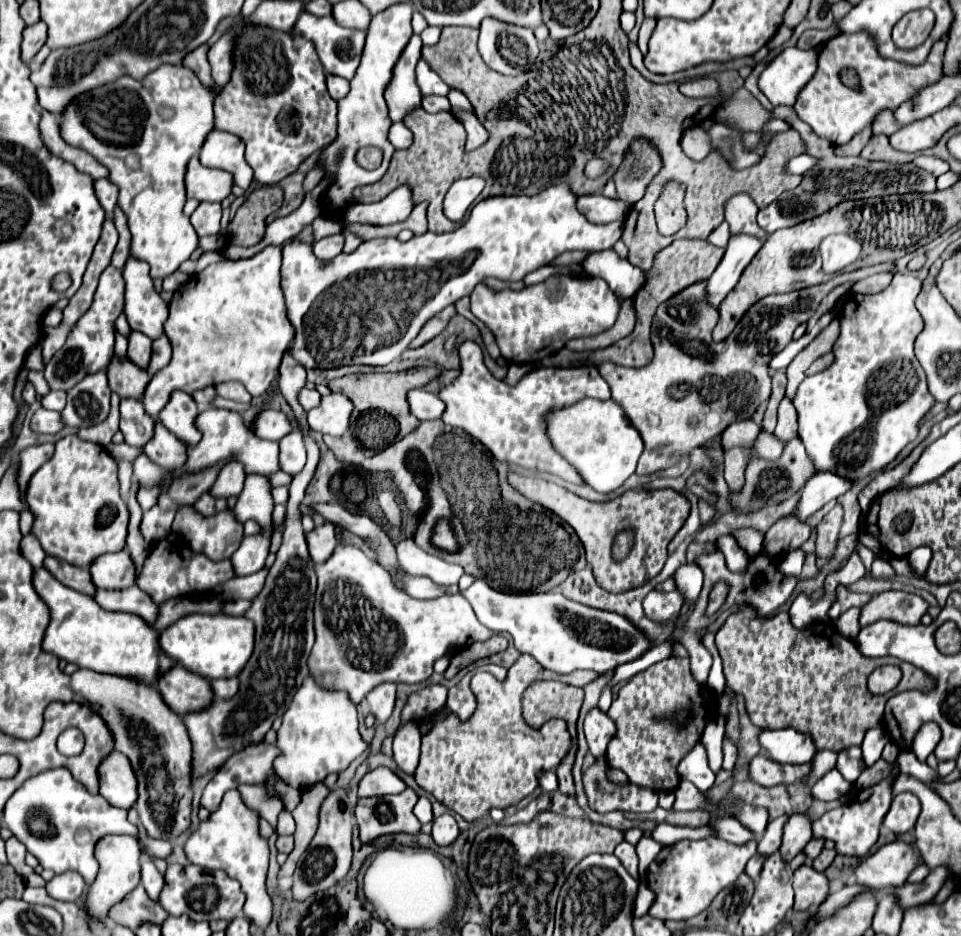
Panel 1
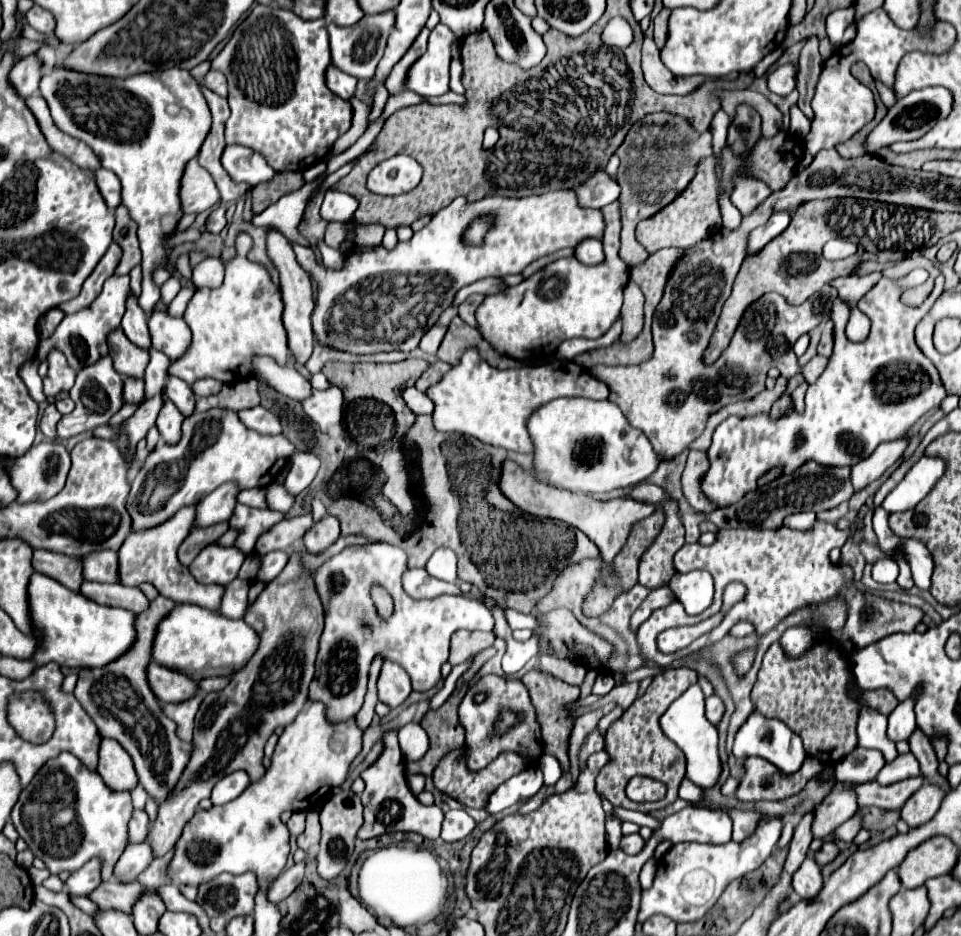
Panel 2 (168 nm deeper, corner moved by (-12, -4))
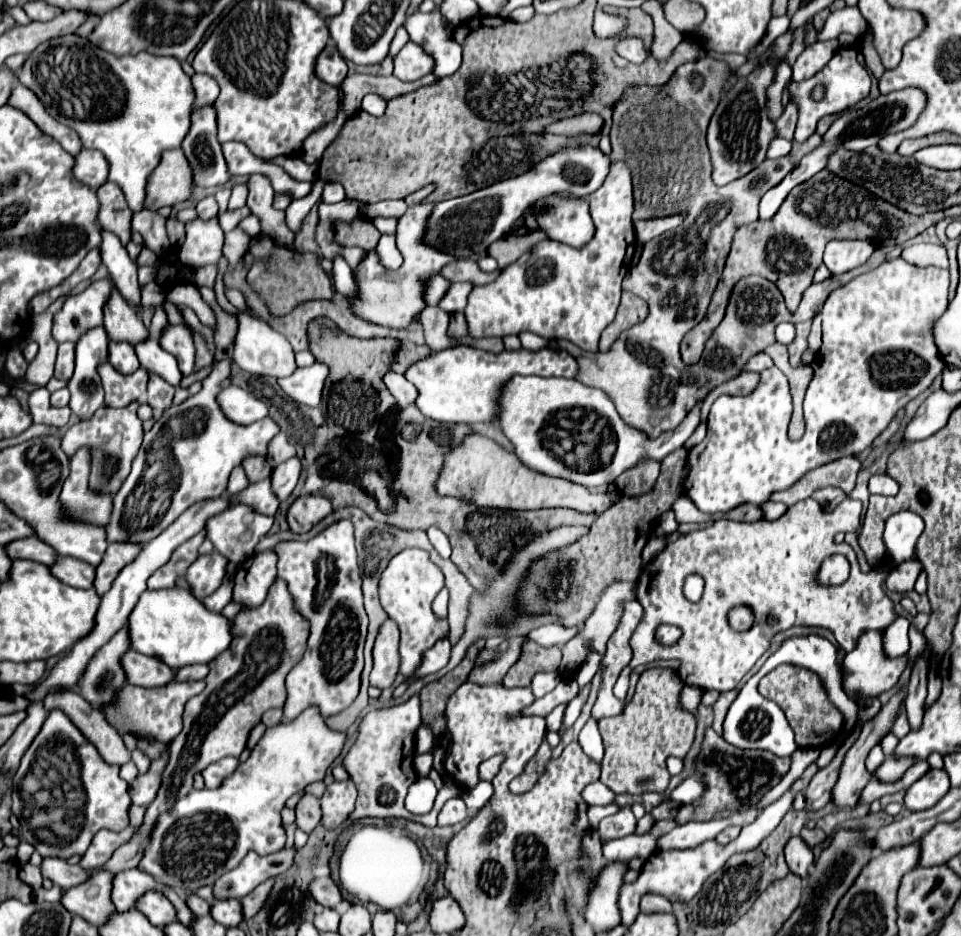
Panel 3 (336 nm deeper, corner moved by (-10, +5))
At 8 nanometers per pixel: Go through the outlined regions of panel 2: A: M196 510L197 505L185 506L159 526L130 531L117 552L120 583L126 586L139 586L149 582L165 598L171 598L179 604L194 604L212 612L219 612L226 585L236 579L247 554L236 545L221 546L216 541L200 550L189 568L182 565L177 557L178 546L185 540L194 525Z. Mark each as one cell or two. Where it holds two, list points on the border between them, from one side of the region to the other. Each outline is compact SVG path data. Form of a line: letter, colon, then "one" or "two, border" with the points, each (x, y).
A: two, border (189, 568), (190, 573), (202, 583), (225, 585)

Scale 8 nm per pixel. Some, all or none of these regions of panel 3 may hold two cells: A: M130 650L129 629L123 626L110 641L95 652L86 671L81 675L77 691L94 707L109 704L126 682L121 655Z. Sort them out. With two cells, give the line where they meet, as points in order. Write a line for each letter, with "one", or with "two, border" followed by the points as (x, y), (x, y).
A: one

